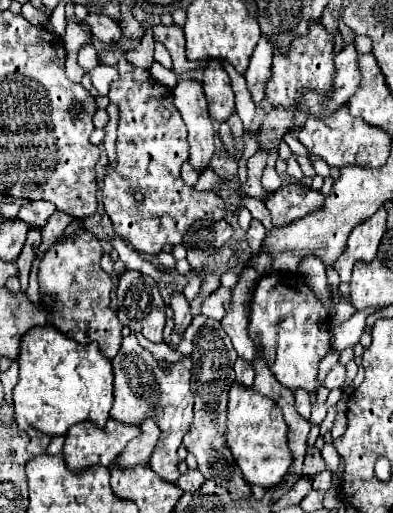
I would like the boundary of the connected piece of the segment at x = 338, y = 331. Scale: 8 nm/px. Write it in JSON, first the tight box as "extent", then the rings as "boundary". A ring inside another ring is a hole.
{"extent":[332,310,374,350],"boundary":[[[374,310],[370,312],[356,312],[350,320],[346,320],[344,324],[340,326],[334,326],[332,328],[332,346],[338,348],[338,350],[344,350],[348,346],[354,346],[360,342],[360,336],[364,332],[364,326],[366,326],[366,318],[368,314],[372,314]]]}

